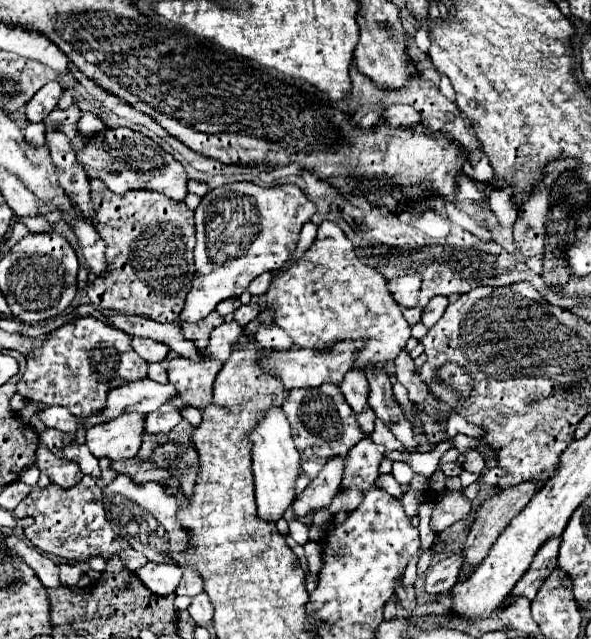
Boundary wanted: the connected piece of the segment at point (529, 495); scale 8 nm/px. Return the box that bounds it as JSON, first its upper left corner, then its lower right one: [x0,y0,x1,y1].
[459,483,539,579]

